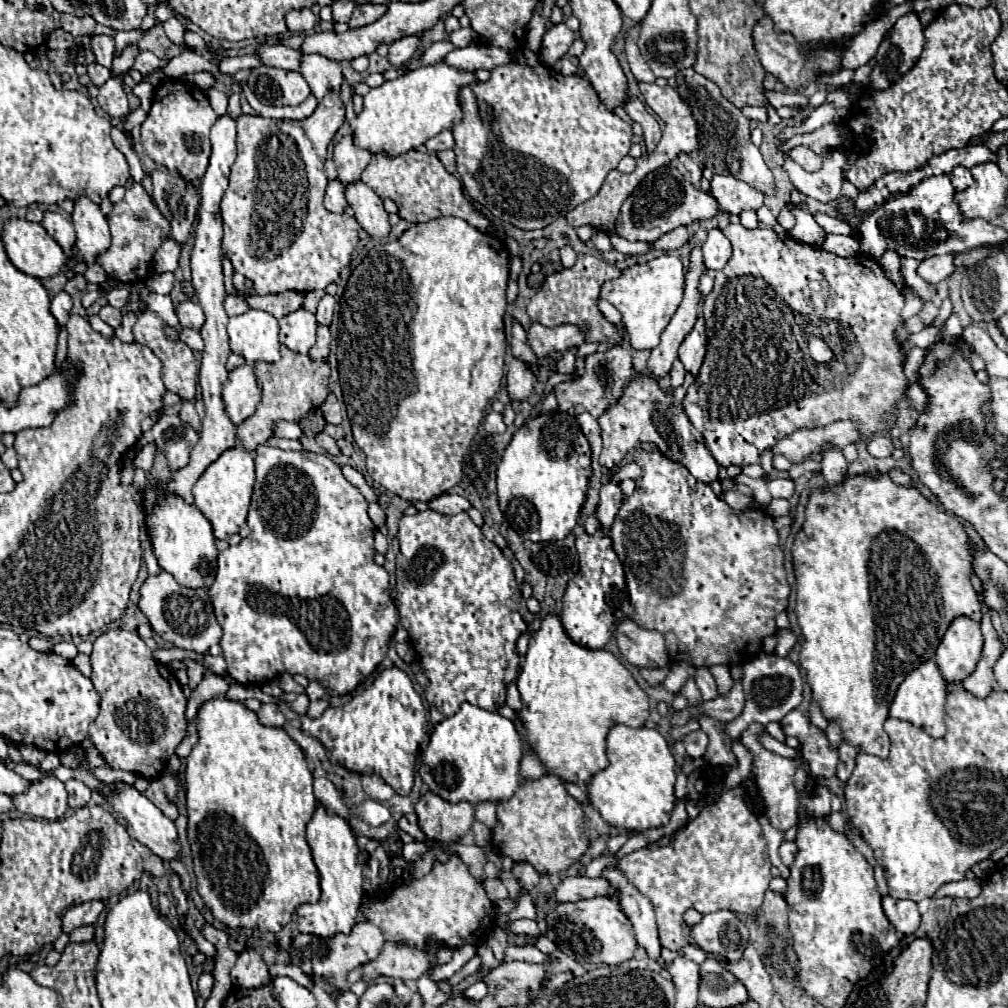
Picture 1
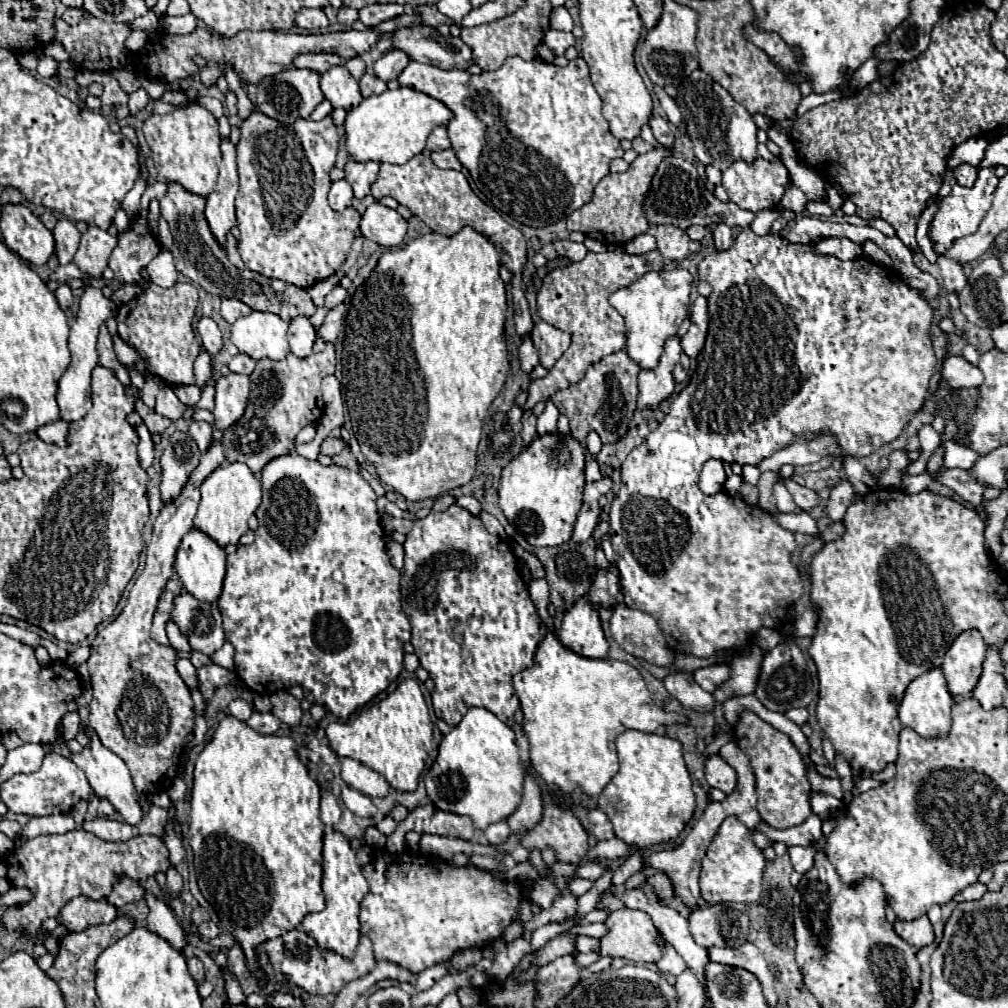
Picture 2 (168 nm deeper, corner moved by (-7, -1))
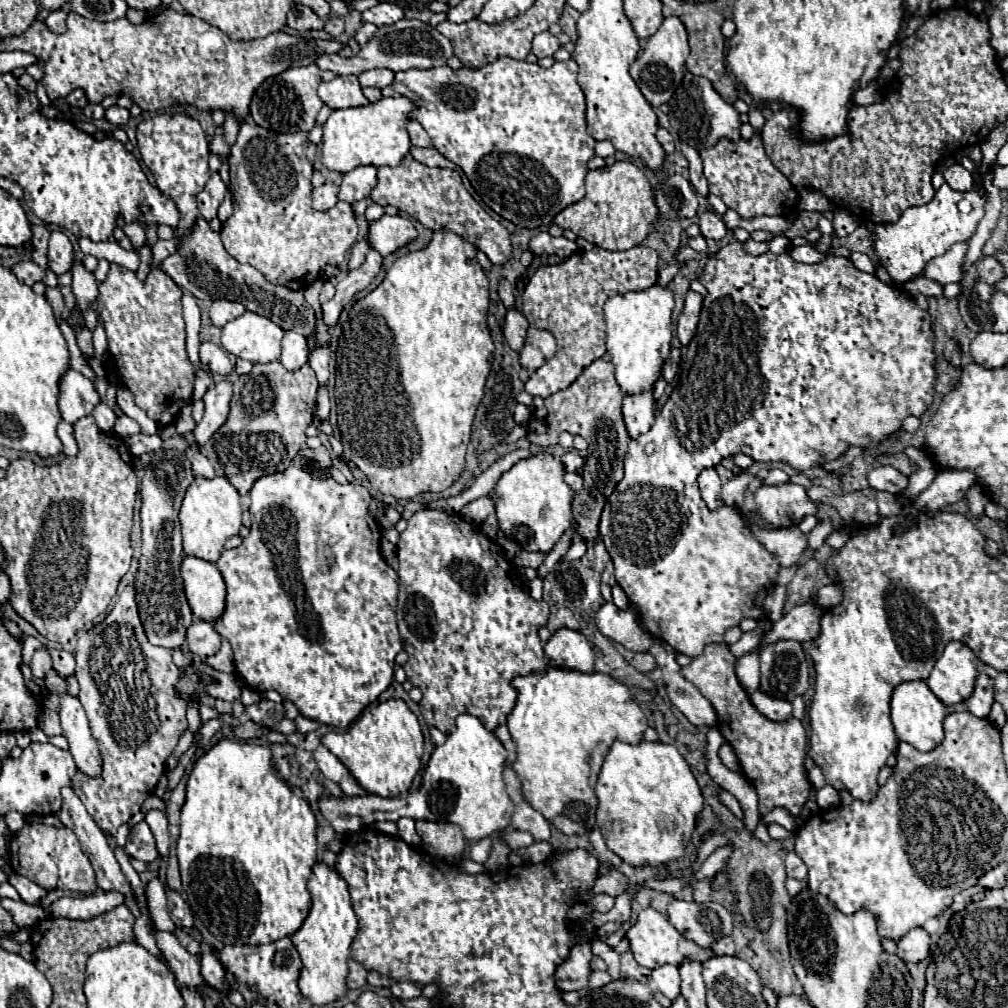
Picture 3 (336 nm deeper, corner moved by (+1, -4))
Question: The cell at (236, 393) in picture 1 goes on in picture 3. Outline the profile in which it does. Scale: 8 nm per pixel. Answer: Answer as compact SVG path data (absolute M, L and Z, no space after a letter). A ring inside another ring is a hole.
M227 380L217 382L213 388L205 392L205 416L193 430L193 436L199 446L207 444L209 438L221 428L221 424L227 420L229 414L229 402L231 402L233 386Z

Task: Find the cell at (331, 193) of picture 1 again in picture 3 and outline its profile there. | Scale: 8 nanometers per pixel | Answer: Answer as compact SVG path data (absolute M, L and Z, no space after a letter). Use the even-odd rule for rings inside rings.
M323 184L313 190L313 208L315 210L329 210L337 204L339 188L335 184Z

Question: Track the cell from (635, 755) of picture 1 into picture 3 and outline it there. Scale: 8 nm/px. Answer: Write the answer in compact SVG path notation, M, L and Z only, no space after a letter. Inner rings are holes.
M643 740L637 746L613 742L599 772L595 794L599 798L597 828L607 846L635 868L659 868L681 860L703 810L703 794L687 760L673 744L663 742Z

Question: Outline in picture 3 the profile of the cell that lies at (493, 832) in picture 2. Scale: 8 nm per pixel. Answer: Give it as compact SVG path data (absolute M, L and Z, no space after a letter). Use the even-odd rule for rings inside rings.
M483 838L479 840L471 850L469 850L469 856L473 862L479 862L483 864L487 858L489 858L489 850L491 850L491 838Z

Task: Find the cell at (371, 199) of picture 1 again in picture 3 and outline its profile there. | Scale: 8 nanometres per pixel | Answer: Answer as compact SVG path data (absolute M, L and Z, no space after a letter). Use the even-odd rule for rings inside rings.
M383 216L369 224L369 242L381 254L389 256L395 250L417 238L417 230L409 218L403 216Z

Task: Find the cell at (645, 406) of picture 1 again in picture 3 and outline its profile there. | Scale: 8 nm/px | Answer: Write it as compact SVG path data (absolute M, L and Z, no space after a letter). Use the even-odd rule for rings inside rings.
M707 468L699 474L699 488L701 488L701 496L709 510L717 510L725 504L721 498L721 480L715 468Z

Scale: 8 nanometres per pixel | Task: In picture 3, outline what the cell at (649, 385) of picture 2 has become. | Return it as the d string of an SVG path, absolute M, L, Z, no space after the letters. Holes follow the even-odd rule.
M643 392L639 396L625 396L621 410L631 438L637 438L639 434L647 432L655 420L651 392Z

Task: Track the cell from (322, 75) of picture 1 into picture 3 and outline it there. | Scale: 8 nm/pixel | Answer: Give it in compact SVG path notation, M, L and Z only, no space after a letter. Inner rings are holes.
M335 76L331 82L323 82L319 86L319 98L333 110L369 104L361 92L357 76Z

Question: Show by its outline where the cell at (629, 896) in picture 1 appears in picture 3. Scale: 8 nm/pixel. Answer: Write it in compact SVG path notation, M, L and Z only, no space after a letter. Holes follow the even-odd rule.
M663 964L653 970L653 988L661 994L665 994L669 1000L675 1000L679 996L679 968L671 964Z

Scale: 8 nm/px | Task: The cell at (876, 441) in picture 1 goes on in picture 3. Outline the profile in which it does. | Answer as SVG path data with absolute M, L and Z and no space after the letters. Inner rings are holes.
M875 466L869 474L867 474L869 486L875 490L885 490L891 494L903 494L903 490L907 488L909 480L905 474L901 474L897 468L893 466Z

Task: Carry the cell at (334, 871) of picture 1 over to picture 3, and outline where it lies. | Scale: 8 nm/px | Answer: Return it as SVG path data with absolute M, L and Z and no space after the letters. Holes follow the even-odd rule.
M323 862L313 866L313 874L307 880L307 890L311 894L313 906L303 926L291 936L291 942L295 944L303 962L297 982L299 990L311 1004L323 1006L341 1000L347 994L347 960L351 954L351 942L357 934L357 916L351 908L347 882Z

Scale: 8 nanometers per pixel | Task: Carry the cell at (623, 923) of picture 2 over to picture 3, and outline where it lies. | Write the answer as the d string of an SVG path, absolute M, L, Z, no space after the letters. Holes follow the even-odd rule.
M645 908L637 922L627 930L625 934L631 942L631 952L635 956L635 960L645 966L645 968L657 968L661 964L673 964L673 966L681 966L685 960L697 960L697 962L705 962L713 956L713 950L711 948L701 948L697 944L693 944L691 940L685 940L685 936L681 936L671 924L669 920L659 914L657 910L653 908Z

